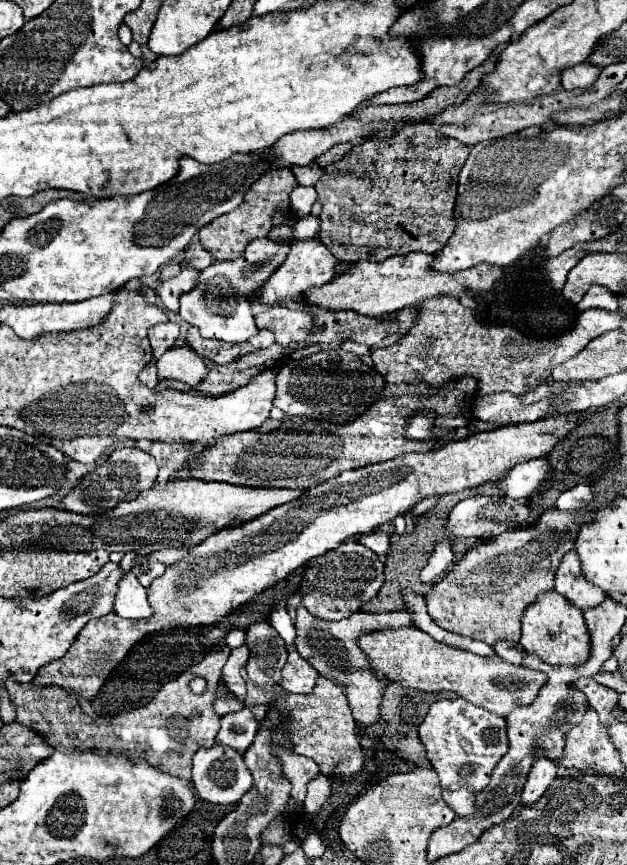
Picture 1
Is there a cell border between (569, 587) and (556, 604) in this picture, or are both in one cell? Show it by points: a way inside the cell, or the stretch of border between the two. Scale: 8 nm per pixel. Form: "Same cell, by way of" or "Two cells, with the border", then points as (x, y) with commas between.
Two cells, with the border (554, 589), (557, 590), (557, 592), (559, 592), (561, 596), (564, 596), (567, 600), (573, 602), (575, 606), (578, 606), (582, 611), (584, 611)

